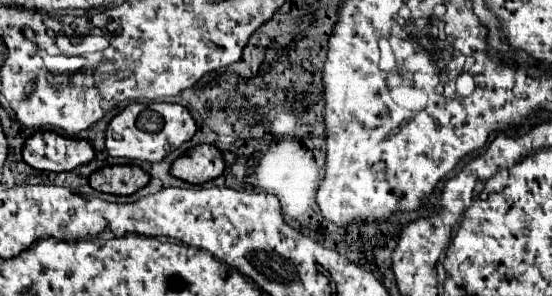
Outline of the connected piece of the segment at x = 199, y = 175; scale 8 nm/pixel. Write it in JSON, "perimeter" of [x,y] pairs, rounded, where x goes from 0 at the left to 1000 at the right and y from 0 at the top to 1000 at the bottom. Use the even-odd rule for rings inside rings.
{"perimeter":[[[362,486],[341,500],[312,547],[308,588],[344,622],[370,622],[406,581],[406,534],[391,493]]]}

